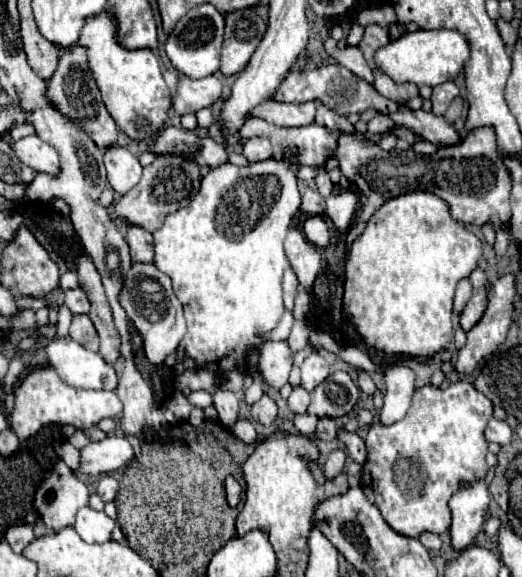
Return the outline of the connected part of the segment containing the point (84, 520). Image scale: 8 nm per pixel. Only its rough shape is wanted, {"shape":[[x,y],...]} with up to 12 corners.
{"shape":[[83,507],[73,527],[87,543],[111,539],[115,521]]}

